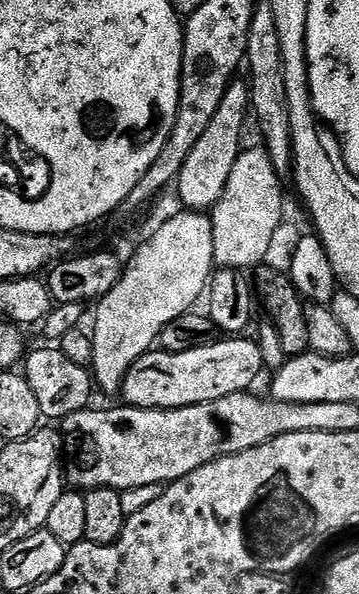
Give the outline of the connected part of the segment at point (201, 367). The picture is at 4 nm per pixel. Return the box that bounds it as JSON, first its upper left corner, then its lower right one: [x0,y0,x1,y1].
[120,335,264,409]

